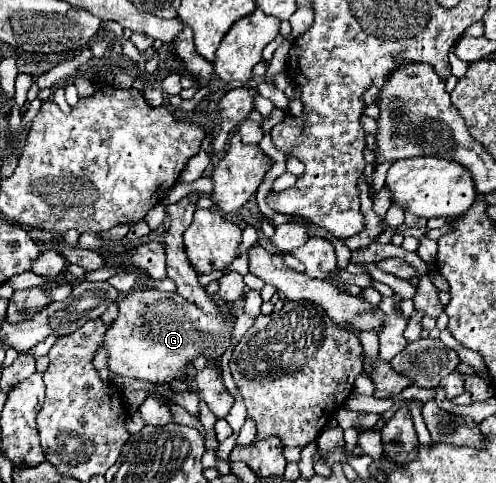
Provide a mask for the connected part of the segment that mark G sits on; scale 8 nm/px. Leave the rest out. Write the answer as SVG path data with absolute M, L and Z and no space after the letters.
M133 290L119 300L119 316L111 324L105 334L103 348L109 350L109 368L113 374L131 376L139 380L151 380L159 384L169 384L177 380L177 374L185 370L185 366L193 364L197 356L205 356L207 360L221 360L221 356L233 344L233 324L225 326L225 316L205 314L193 302L185 302L179 294L169 294L161 290Z

